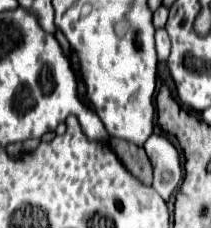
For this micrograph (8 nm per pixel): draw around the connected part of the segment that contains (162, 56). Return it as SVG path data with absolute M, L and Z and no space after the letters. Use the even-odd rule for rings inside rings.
M159 29L159 31L155 33L155 43L157 43L157 59L159 59L161 63L165 63L167 57L169 57L169 49L171 49L169 37L167 37L167 31L165 31L165 29Z

